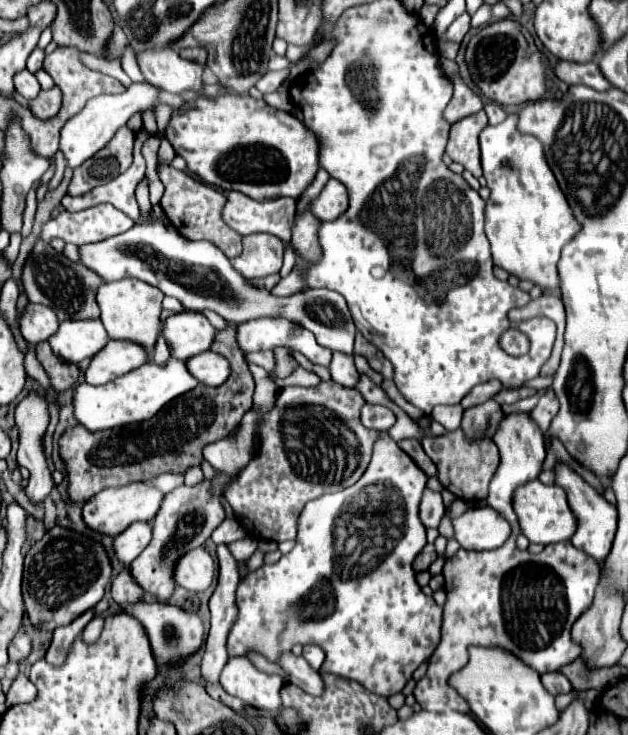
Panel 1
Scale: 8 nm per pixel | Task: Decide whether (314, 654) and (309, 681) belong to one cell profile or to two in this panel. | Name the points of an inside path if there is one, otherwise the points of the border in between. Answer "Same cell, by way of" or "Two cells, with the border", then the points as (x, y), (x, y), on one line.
Two cells, with the border (302, 655), (303, 658), (305, 658), (305, 660), (311, 665), (311, 668), (320, 671)

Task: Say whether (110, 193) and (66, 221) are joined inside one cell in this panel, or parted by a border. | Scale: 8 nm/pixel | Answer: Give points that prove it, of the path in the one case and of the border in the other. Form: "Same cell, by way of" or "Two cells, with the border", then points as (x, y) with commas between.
Two cells, with the border (65, 210), (81, 211), (97, 204), (109, 203), (127, 214), (137, 224)

